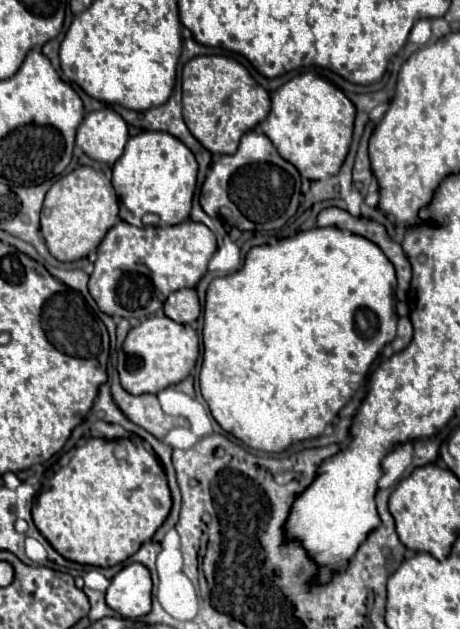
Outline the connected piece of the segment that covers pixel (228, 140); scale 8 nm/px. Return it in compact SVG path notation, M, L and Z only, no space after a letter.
M195 56L191 58L182 71L182 114L191 134L213 154L233 154L239 146L241 136L263 122L269 114L269 94L259 86L249 70L229 56Z

